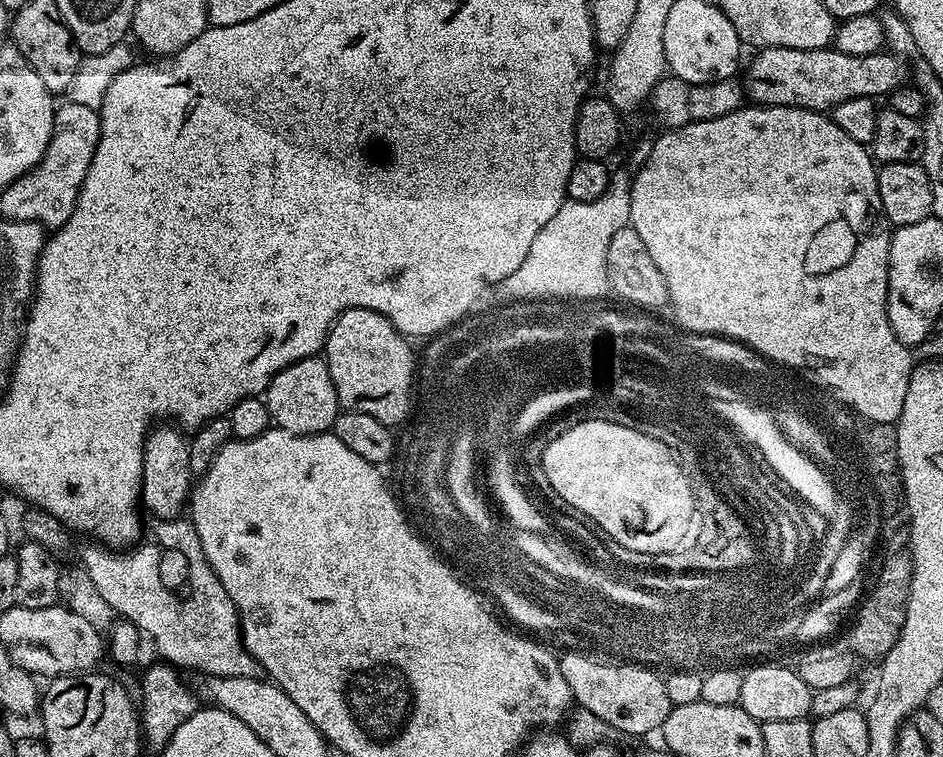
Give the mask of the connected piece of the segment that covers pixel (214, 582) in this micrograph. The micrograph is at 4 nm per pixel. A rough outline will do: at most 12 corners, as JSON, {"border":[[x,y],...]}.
{"border":[[198,542],[188,600],[158,572],[120,572],[120,550],[88,548],[98,593],[159,659],[254,678],[240,615]]}

